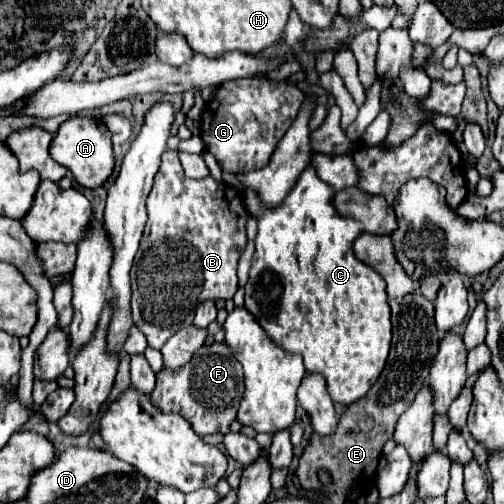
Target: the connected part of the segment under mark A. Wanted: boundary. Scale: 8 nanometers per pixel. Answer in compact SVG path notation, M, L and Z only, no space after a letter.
M69 118L65 120L53 142L51 142L51 158L65 166L73 178L85 186L85 188L97 188L101 186L113 172L113 148L111 148L111 134L107 130L107 126L101 120L93 120L93 118Z

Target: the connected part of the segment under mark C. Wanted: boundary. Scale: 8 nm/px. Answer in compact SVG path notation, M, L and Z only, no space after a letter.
M309 164L299 180L295 182L295 186L291 188L291 192L287 194L287 198L273 208L265 208L259 216L259 232L255 238L255 256L253 256L253 266L251 266L251 274L249 274L249 282L245 284L245 308L257 318L257 322L261 324L261 328L285 350L289 352L301 352L303 360L305 360L305 368L307 372L321 372L327 380L327 390L333 398L333 402L341 402L341 404L353 404L357 400L361 400L369 388L375 384L377 376L381 374L387 354L389 354L389 344L391 344L391 320L389 320L389 304L387 304L387 292L385 292L385 280L365 262L357 260L355 252L353 252L353 242L357 240L357 236L363 232L361 224L353 218L345 218L341 216L335 208L333 208L333 188L329 184L325 184L323 180L319 180L315 168Z

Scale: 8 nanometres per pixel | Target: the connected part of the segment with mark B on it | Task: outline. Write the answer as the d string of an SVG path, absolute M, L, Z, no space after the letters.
M167 150L163 154L161 168L155 176L153 190L147 198L147 224L133 260L131 272L131 318L145 334L151 348L163 348L167 338L171 338L177 328L189 326L193 322L193 312L203 300L229 300L237 292L237 260L247 244L245 224L249 214L241 196L229 186L219 184L211 176L205 180L189 180L179 162L177 150Z

